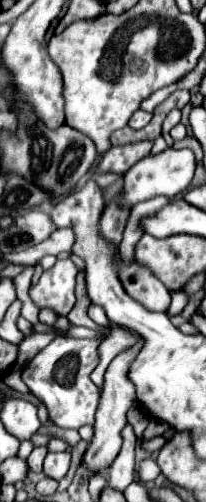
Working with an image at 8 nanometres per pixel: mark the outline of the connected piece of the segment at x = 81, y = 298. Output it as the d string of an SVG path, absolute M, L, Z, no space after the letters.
M83 270L77 272L77 284L75 284L75 296L77 296L77 302L73 306L73 310L67 314L69 322L75 324L75 326L89 326L89 328L99 328L89 316L87 316L87 308L89 308L89 296L87 296L87 290L85 290L85 276L83 276Z

